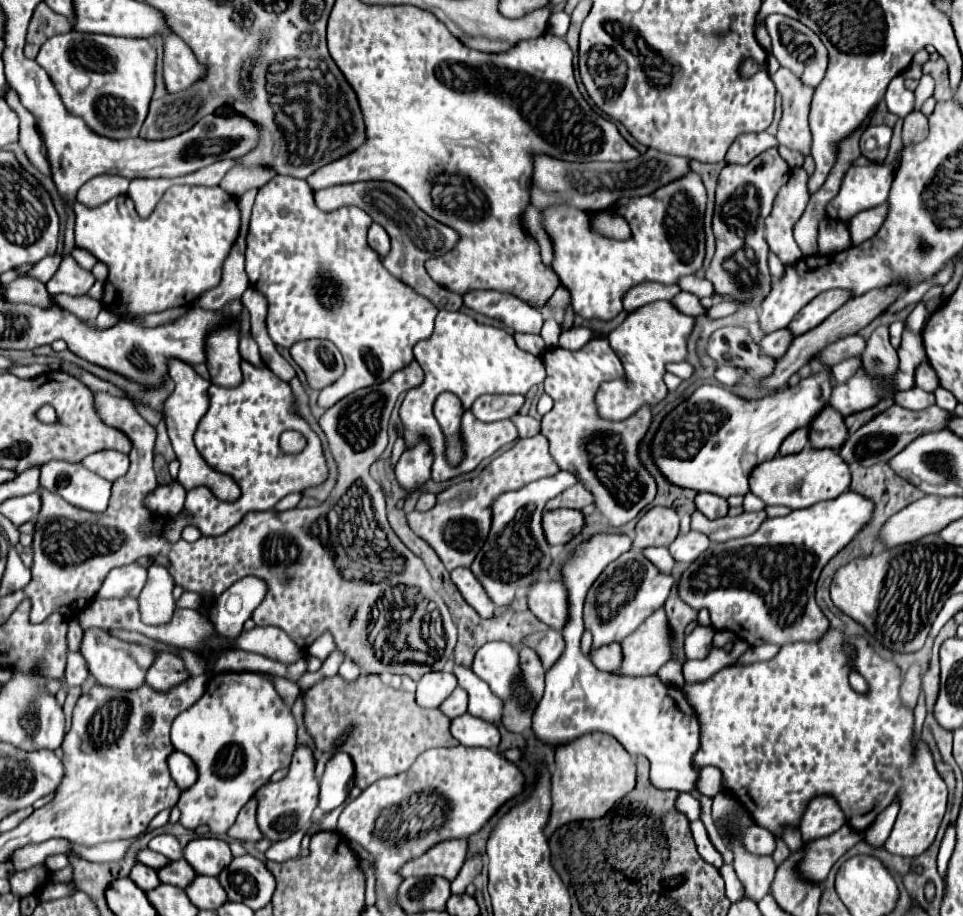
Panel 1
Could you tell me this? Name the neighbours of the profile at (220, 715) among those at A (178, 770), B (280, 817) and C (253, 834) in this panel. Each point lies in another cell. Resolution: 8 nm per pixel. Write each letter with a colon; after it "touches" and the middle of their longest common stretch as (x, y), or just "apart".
A: touches (193, 763)
B: touches (292, 756)
C: touches (237, 814)

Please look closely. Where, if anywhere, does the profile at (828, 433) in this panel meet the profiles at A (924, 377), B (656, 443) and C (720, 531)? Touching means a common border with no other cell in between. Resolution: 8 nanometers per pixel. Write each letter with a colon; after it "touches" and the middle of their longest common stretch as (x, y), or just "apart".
A: apart
B: touches (816, 413)
C: apart

